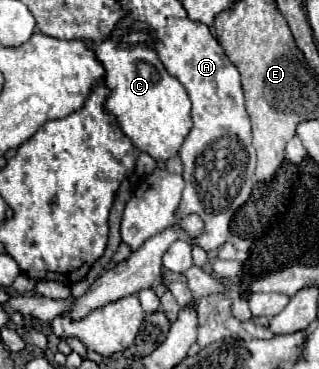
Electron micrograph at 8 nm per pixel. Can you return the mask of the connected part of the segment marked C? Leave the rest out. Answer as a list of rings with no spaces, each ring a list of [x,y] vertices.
[[[103,40],[95,46],[95,52],[107,70],[103,82],[111,90],[105,108],[117,116],[121,130],[141,152],[147,152],[157,162],[167,162],[169,158],[177,156],[185,136],[193,128],[191,100],[183,84],[167,74],[149,44],[119,48],[113,40]]]

